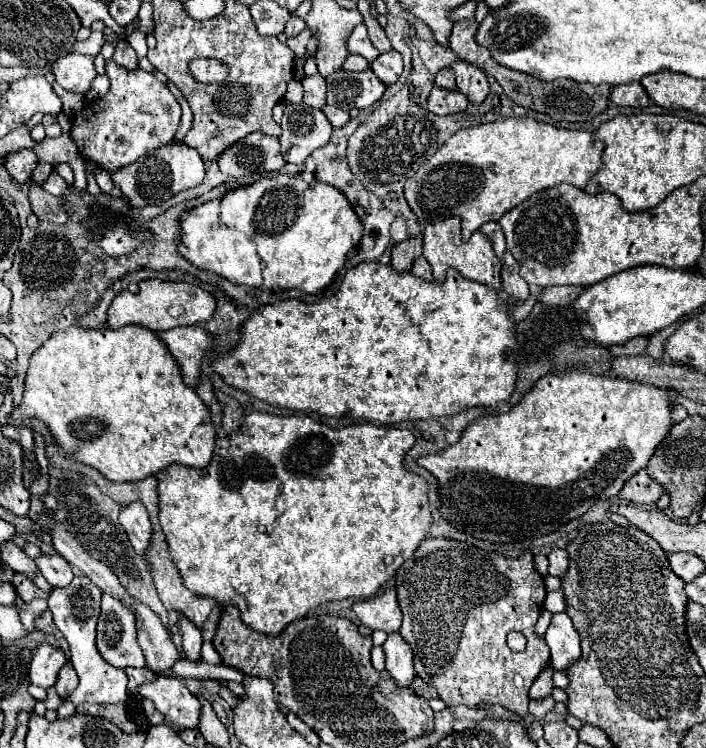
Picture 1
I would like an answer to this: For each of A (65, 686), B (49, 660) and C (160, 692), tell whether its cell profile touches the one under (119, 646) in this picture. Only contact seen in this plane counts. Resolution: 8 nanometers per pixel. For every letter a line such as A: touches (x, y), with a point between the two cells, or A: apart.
A: apart
B: apart
C: apart

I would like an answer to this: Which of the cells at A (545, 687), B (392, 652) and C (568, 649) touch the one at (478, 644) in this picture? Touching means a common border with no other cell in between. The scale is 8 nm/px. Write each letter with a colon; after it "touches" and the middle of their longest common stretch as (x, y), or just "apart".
A: touches (534, 681)
B: touches (411, 648)
C: touches (549, 649)

